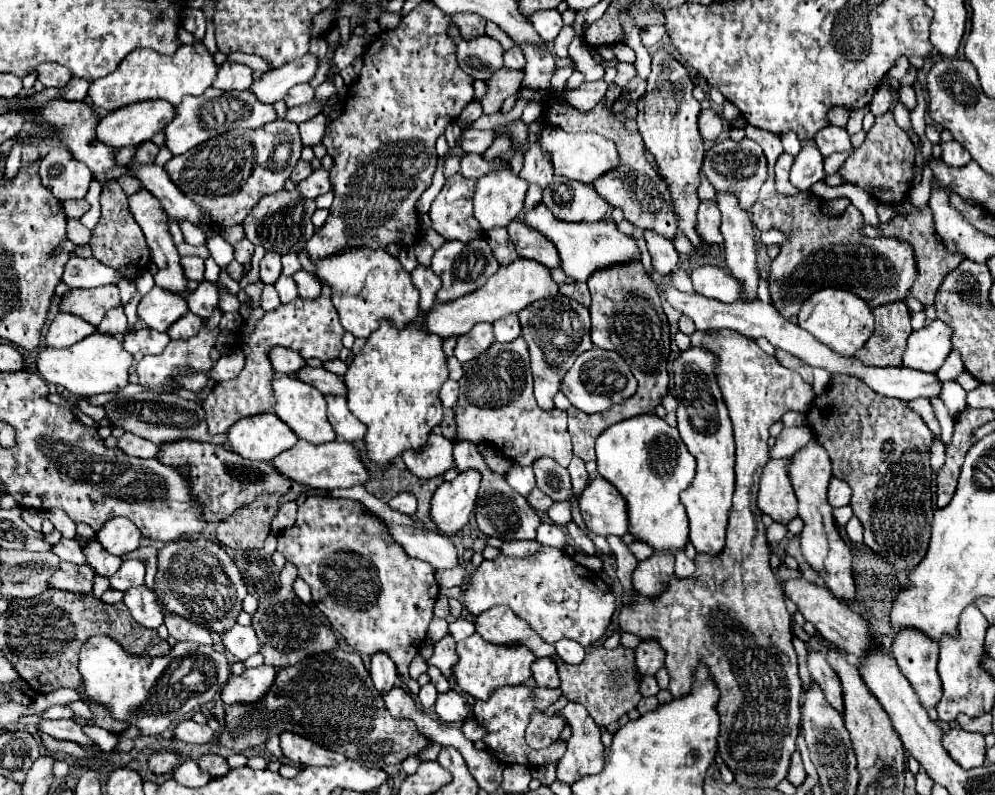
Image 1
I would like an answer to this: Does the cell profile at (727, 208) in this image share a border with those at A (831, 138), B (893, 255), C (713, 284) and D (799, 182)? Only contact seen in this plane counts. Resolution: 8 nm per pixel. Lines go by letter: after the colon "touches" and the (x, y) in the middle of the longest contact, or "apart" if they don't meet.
A: apart
B: touches (752, 220)
C: touches (739, 285)
D: apart

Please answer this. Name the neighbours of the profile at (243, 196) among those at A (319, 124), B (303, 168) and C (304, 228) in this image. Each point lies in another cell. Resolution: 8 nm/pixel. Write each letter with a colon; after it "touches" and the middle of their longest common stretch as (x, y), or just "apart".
A: touches (300, 135)
B: touches (293, 167)
C: touches (259, 200)

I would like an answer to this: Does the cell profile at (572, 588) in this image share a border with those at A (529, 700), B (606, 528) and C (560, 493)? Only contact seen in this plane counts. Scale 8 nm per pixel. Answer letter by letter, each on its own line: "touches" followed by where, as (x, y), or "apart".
A: apart
B: apart
C: apart

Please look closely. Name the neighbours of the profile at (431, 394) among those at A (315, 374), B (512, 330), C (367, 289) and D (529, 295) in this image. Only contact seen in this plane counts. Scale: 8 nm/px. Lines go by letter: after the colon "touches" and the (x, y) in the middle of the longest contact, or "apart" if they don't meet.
A: touches (345, 386)
B: apart
C: touches (391, 324)
D: touches (431, 333)

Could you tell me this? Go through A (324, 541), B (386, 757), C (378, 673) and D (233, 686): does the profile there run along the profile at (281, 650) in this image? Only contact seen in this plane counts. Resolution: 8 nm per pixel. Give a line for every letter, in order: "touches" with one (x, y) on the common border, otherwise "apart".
A: touches (294, 567)
B: touches (307, 657)
C: apart
D: touches (270, 665)

